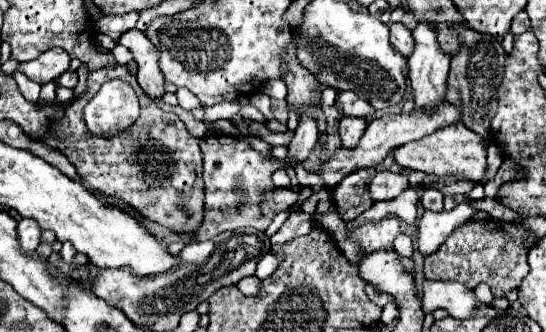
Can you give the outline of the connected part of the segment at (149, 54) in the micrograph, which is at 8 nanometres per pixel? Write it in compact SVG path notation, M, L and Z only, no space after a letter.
M130 29L120 37L120 45L124 45L138 63L138 83L150 97L160 97L164 93L164 75L158 67L160 51L148 41L146 33L138 29Z

